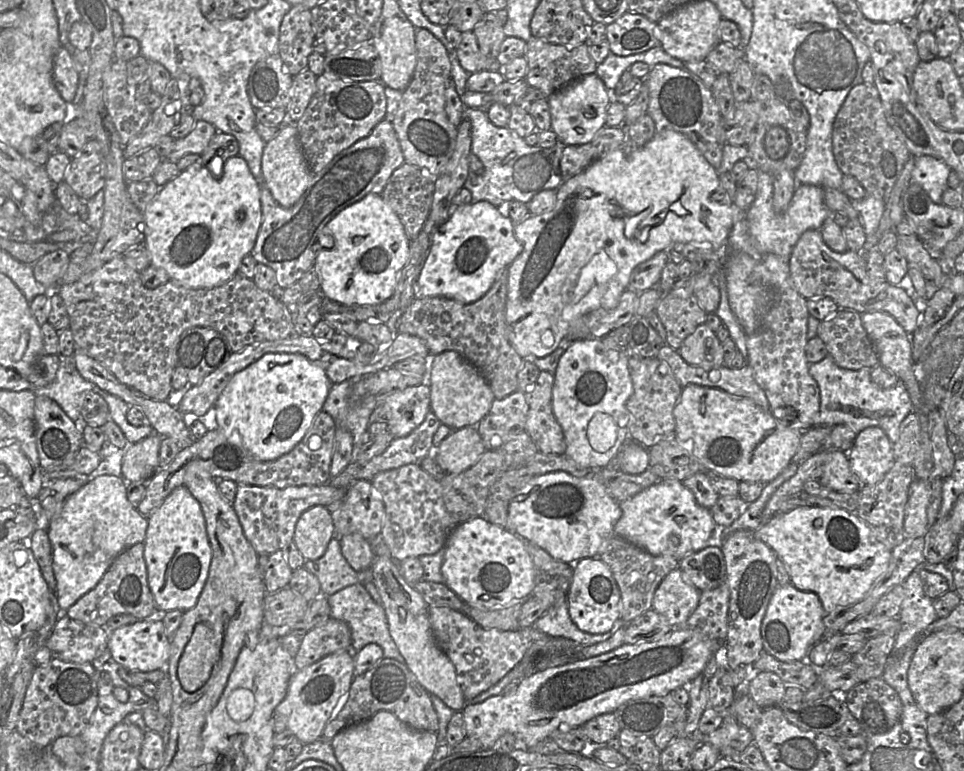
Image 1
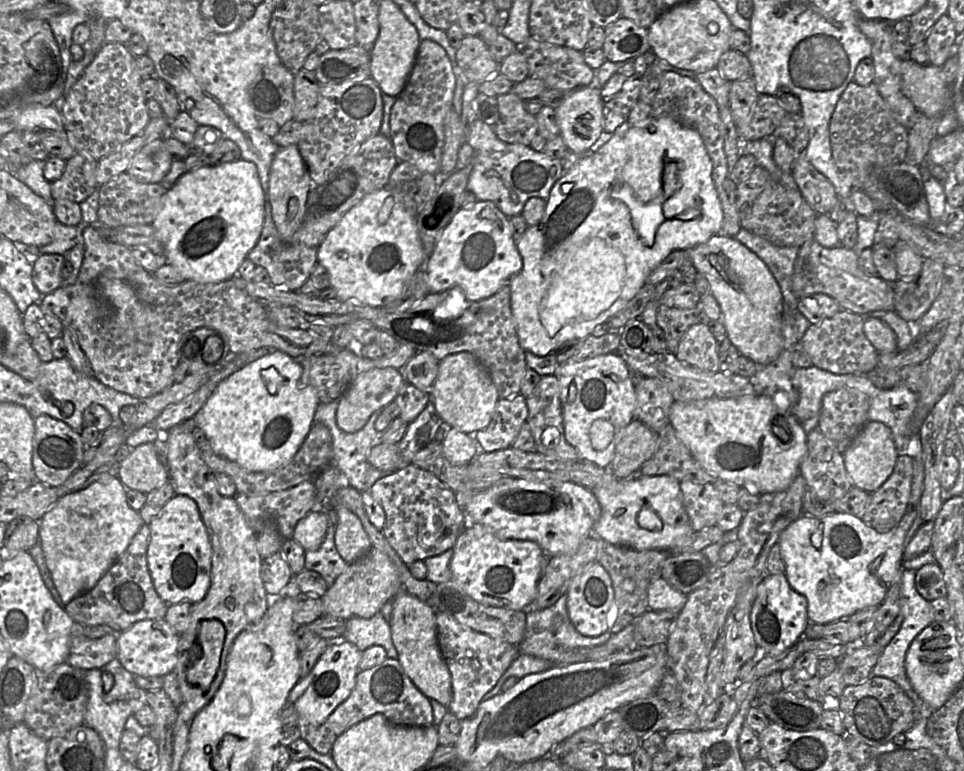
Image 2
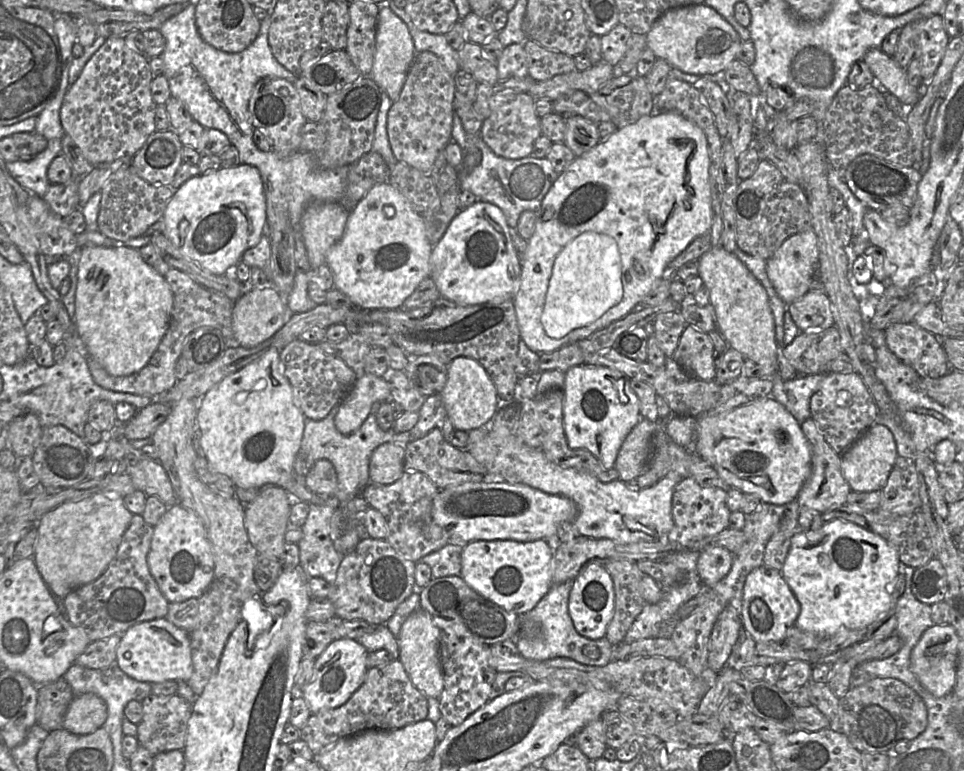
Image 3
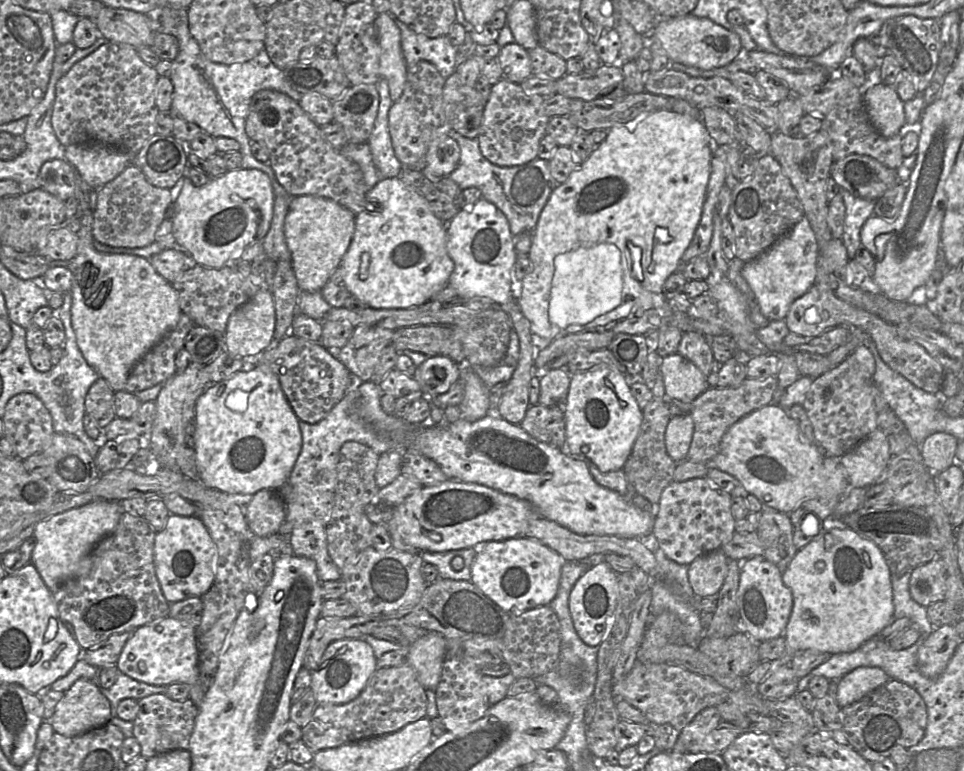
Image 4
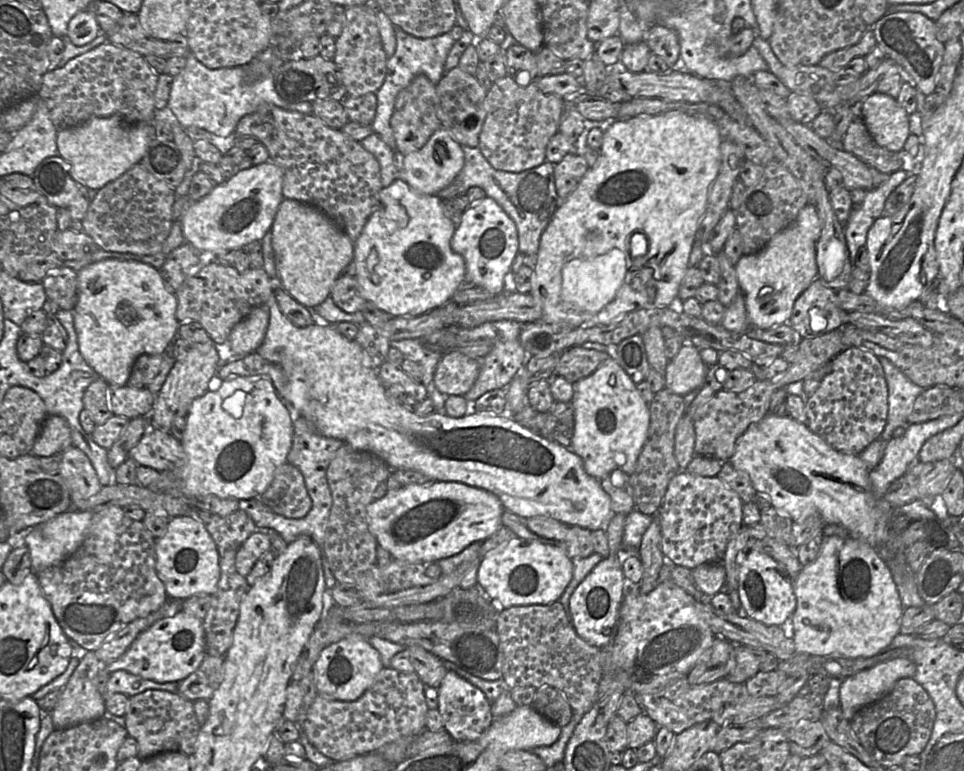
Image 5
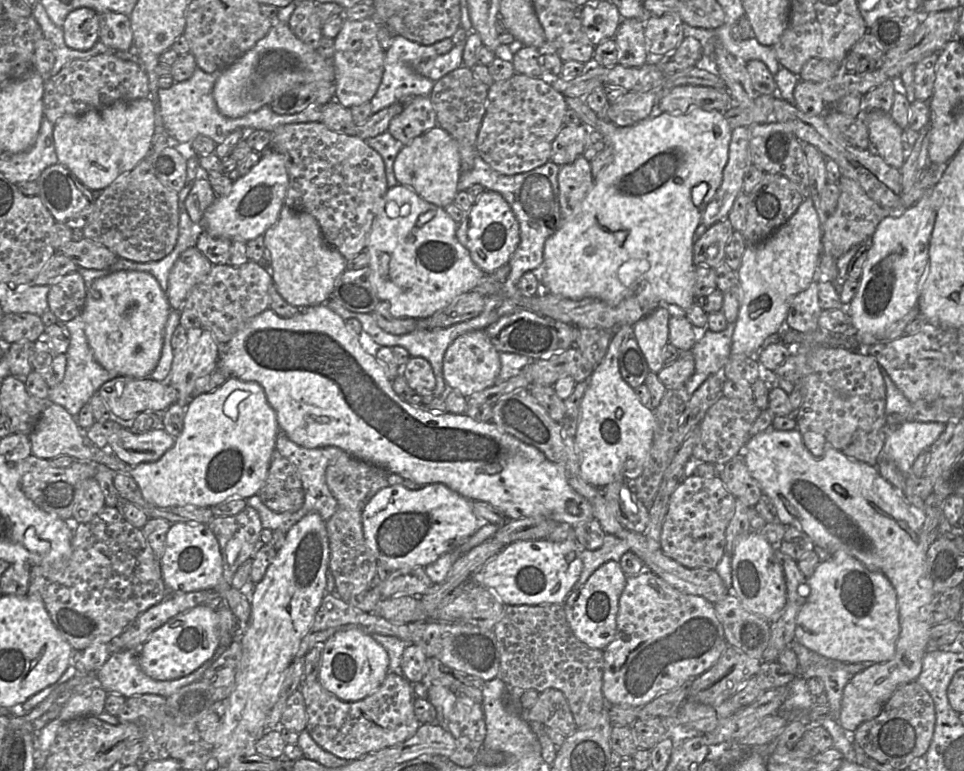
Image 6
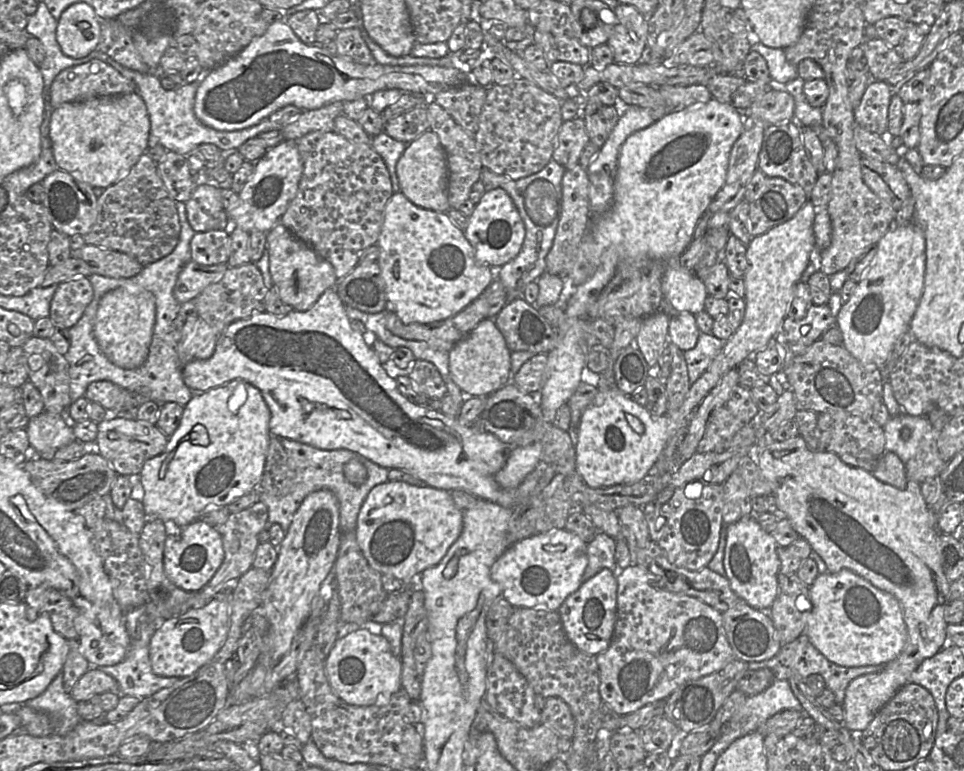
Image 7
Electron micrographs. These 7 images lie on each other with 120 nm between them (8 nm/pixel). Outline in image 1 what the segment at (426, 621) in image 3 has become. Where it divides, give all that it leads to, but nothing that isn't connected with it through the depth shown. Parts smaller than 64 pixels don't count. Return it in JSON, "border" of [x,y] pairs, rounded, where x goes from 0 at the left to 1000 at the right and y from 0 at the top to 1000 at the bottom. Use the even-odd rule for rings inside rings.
{"border":[[[390,721],[384,735],[384,748],[395,774],[405,824],[421,864],[445,900],[455,904],[472,923],[479,923],[484,909],[475,887],[471,863],[450,827],[444,799],[445,787],[437,770],[418,750],[413,730],[406,721]]]}

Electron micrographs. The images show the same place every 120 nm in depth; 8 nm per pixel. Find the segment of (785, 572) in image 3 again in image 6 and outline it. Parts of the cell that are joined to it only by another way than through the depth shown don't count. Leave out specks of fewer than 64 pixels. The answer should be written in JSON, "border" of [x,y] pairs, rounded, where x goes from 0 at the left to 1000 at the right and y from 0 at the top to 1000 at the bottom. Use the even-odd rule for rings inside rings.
{"border":[[[869,715],[858,728],[851,729],[845,742],[836,752],[836,780],[826,800],[825,829],[840,843],[873,860],[889,861],[893,859],[916,860],[926,853],[929,846],[929,834],[934,824],[933,790],[930,770],[922,751],[912,741],[905,741],[897,735],[892,728],[878,719],[876,715]]]}

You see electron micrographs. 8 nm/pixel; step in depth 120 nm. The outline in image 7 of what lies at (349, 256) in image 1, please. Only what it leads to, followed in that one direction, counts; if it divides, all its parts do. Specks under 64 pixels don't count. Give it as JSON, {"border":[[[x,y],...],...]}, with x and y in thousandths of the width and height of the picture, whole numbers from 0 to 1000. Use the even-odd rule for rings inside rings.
{"border":[[[415,248],[408,250],[398,274],[398,287],[390,316],[393,320],[393,333],[391,340],[394,345],[396,359],[399,366],[399,380],[402,394],[410,399],[410,406],[419,420],[437,419],[446,420],[449,418],[465,414],[488,396],[495,388],[508,367],[515,361],[512,350],[506,344],[496,342],[493,336],[492,322],[481,305],[481,300],[477,298],[464,280],[464,276],[452,275],[449,272],[440,271],[429,266],[418,250]]]}

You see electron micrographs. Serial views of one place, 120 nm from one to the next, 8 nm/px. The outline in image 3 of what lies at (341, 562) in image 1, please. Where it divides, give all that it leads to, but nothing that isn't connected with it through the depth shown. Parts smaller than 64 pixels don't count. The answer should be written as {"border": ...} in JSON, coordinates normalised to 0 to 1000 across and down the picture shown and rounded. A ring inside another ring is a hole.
{"border":[[[322,654],[316,677],[312,682],[310,737],[317,748],[333,748],[345,757],[358,719],[352,717],[342,696],[342,676],[346,659],[340,654]]]}

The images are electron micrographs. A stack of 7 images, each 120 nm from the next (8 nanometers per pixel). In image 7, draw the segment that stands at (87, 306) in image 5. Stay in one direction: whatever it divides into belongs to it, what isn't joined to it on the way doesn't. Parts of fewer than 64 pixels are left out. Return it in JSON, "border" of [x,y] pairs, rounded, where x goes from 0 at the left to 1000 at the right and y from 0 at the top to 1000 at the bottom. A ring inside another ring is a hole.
{"border":[[[122,372],[104,388],[96,433],[104,454],[117,472],[129,479],[140,479],[152,466],[161,411],[161,384],[156,377],[137,381],[131,374]]]}

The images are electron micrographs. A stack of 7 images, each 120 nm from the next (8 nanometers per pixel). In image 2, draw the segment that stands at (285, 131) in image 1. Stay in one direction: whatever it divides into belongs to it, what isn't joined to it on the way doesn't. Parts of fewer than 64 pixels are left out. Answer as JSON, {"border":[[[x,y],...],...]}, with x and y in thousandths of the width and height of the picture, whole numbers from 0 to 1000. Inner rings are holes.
{"border":[[[309,187],[290,191],[280,217],[278,249],[283,287],[293,310],[300,310],[311,293],[323,240],[324,233],[310,197]]]}

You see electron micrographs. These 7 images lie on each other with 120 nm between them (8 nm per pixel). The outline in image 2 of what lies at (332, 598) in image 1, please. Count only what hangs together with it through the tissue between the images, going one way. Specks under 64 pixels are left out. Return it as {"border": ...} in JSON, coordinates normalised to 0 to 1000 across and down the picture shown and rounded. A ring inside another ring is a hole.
{"border":[[[395,794],[385,802],[367,799],[360,803],[356,830],[369,837],[374,846],[393,837],[400,843],[404,853],[413,853],[412,842],[407,831],[405,808],[399,804]]]}

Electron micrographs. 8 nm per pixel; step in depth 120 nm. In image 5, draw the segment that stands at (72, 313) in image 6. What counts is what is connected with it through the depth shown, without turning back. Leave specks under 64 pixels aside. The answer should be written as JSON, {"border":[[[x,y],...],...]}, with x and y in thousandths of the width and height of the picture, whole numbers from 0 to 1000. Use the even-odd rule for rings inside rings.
{"border":[[[71,346],[60,348],[51,354],[44,370],[50,388],[64,402],[76,402],[80,390],[80,353]]]}

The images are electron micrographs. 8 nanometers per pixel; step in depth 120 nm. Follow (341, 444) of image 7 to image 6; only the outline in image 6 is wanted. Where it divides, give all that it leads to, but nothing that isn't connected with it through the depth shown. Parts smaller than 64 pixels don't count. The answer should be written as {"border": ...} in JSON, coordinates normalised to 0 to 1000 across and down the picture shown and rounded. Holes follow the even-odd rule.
{"border":[[[331,394],[314,399],[301,412],[293,412],[279,398],[259,415],[234,445],[231,460],[226,466],[226,477],[234,482],[237,489],[245,489],[251,494],[267,495],[274,506],[280,527],[286,537],[288,558],[296,560],[305,575],[316,581],[333,581],[349,578],[364,591],[393,604],[402,612],[412,613],[418,619],[429,623],[438,629],[457,626],[489,650],[502,650],[521,663],[526,673],[537,673],[553,669],[563,669],[578,678],[588,678],[595,684],[601,678],[615,672],[615,663],[611,650],[600,641],[589,626],[584,608],[571,598],[563,586],[555,578],[547,576],[534,565],[524,560],[511,547],[497,547],[484,537],[471,537],[460,534],[450,537],[425,525],[417,519],[408,506],[405,494],[390,466],[382,458],[372,444],[372,433],[361,425],[358,415],[345,405],[338,394]],[[593,650],[602,659],[600,668],[589,663],[589,652]]]}

